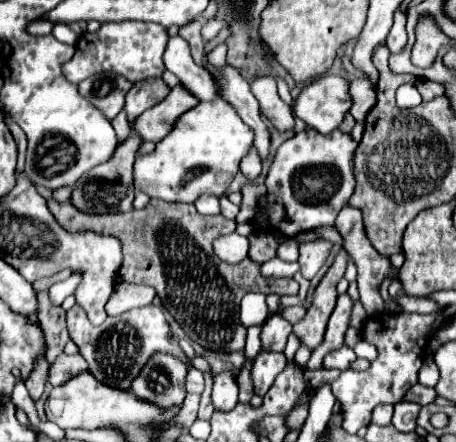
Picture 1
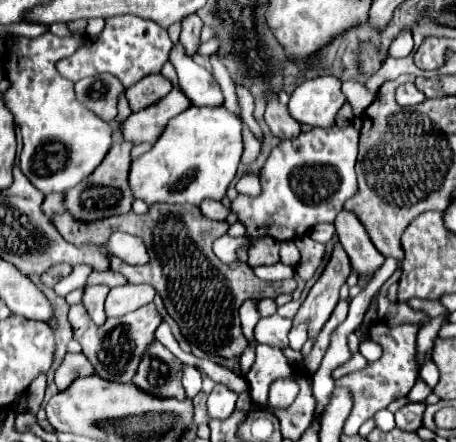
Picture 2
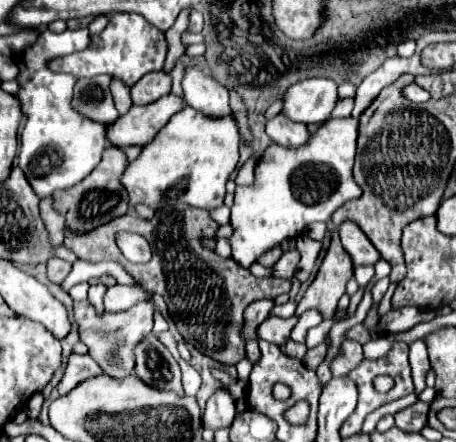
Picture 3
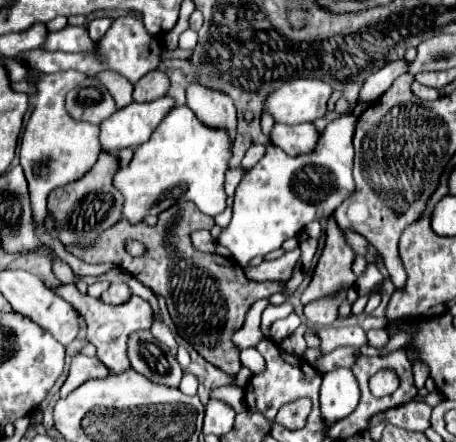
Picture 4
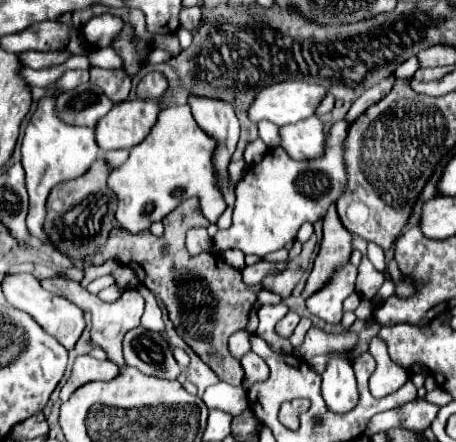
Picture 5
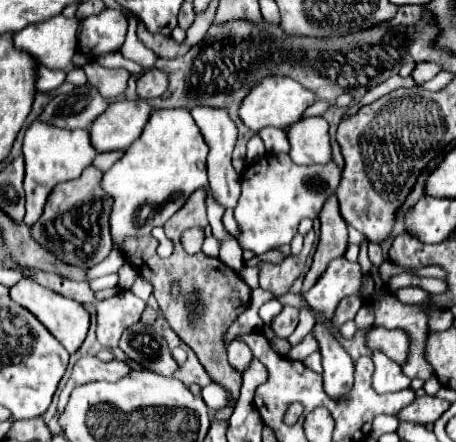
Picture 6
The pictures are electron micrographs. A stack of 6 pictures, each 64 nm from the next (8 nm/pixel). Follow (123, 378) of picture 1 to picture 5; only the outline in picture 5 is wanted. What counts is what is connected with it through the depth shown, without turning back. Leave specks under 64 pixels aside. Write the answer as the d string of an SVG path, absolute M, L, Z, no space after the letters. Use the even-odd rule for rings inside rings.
M50 278L50 280L42 280L42 286L52 292L52 294L58 294L62 298L68 298L70 302L74 302L78 308L82 308L84 312L90 312L92 316L92 330L90 330L90 338L96 346L100 346L108 360L118 364L118 368L124 368L126 362L124 362L124 354L122 354L122 338L128 330L140 326L140 318L142 318L142 312L144 312L144 298L140 296L138 290L134 288L128 288L120 300L116 302L102 302L98 296L90 294L82 284L78 282L72 282L72 280L64 280L64 278Z

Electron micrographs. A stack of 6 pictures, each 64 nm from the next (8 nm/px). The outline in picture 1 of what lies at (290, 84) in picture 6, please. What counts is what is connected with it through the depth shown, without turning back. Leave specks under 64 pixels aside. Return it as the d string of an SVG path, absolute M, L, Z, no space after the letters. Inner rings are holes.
M318 76L316 80L308 82L294 100L294 114L318 132L336 130L352 108L348 86L350 82L342 76Z

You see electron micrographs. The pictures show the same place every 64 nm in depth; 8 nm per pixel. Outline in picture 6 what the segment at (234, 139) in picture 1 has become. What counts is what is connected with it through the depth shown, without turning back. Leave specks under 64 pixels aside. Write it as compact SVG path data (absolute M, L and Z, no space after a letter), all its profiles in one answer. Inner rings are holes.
M186 108L154 110L142 136L126 150L122 160L118 160L108 172L104 172L102 178L102 188L114 198L114 208L110 216L112 238L120 244L126 236L150 234L154 226L164 226L164 222L182 208L182 204L188 200L192 192L204 190L212 234L218 240L222 240L218 258L226 266L232 266L236 272L240 272L244 268L242 248L232 238L232 234L228 234L222 226L220 218L224 214L224 208L216 204L208 188L206 156L208 156L208 144L204 142L204 136L196 128L196 122L192 120Z

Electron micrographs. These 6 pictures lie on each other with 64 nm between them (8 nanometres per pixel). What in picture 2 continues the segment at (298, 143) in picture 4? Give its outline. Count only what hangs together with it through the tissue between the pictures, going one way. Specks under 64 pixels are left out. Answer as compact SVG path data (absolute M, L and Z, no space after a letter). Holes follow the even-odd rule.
M266 92L266 112L264 120L270 126L272 134L278 138L296 138L302 132L302 124L292 120L290 112L286 106L278 102L278 96L272 92Z

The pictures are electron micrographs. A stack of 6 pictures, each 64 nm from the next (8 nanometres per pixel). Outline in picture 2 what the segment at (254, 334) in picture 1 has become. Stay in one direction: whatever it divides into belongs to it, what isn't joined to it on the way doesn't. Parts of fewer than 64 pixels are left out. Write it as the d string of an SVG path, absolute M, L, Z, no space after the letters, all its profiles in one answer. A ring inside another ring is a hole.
M248 344L248 348L242 352L242 356L240 356L240 368L242 368L242 374L246 374L248 372L248 368L252 366L252 362L254 362L254 350L256 348L256 344Z

